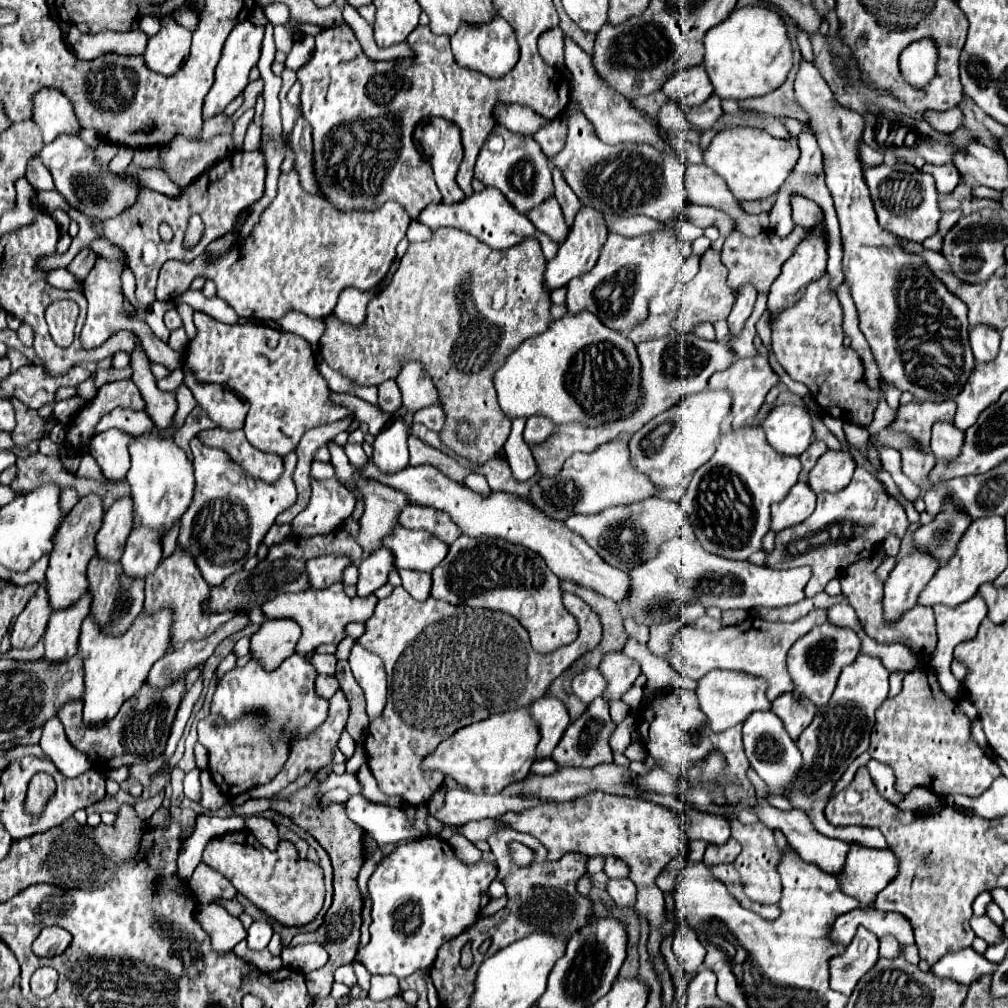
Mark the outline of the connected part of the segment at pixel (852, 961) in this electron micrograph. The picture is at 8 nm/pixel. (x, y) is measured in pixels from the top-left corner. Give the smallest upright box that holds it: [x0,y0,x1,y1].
[830,927,878,997]

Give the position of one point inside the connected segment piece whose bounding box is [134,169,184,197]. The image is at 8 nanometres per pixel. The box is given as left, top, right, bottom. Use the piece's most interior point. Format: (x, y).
(158, 180)

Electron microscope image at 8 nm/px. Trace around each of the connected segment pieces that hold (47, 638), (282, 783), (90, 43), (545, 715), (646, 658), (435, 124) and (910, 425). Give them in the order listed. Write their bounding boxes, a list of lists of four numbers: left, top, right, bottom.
[[44,593,92,661],[250,691,348,799],[68,25,146,61],[530,697,570,759],[624,637,697,691],[420,117,466,205],[890,401,956,447]]

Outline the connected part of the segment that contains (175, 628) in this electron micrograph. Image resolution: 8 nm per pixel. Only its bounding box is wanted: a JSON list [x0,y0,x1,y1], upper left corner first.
[144,547,236,649]

